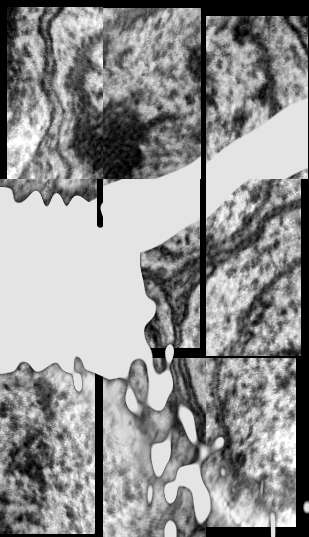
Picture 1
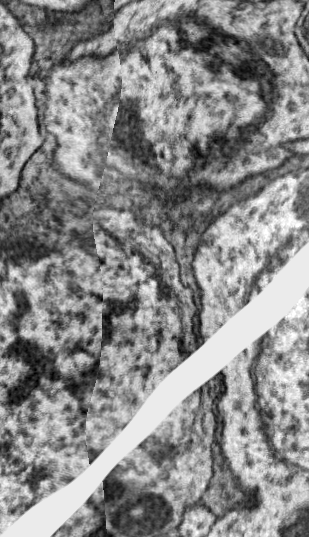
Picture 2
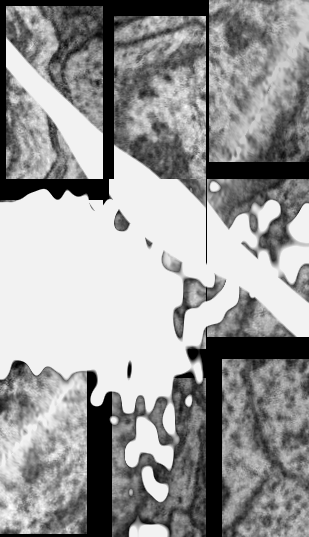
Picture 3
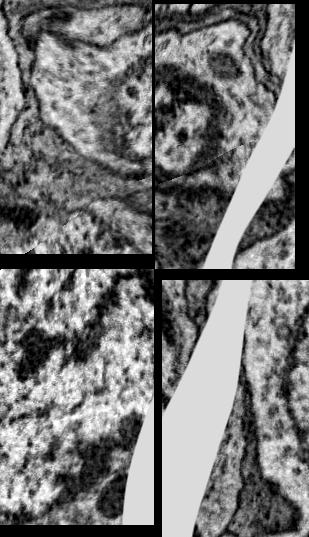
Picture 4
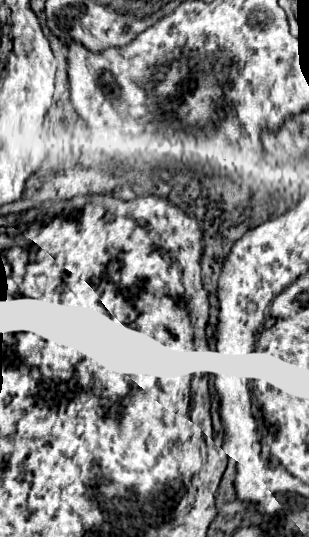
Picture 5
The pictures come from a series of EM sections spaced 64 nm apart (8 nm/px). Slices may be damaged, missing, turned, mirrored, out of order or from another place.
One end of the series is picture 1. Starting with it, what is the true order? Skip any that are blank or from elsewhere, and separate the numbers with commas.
1, 3, 2, 4, 5

